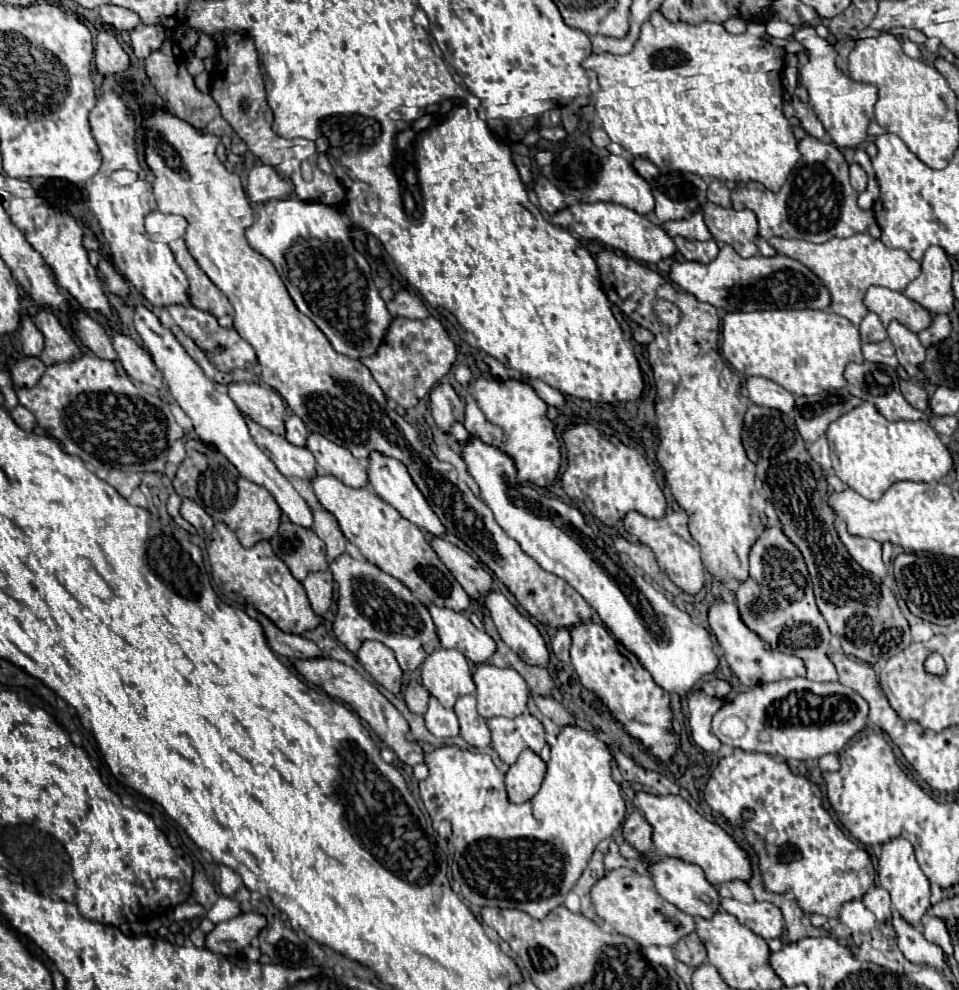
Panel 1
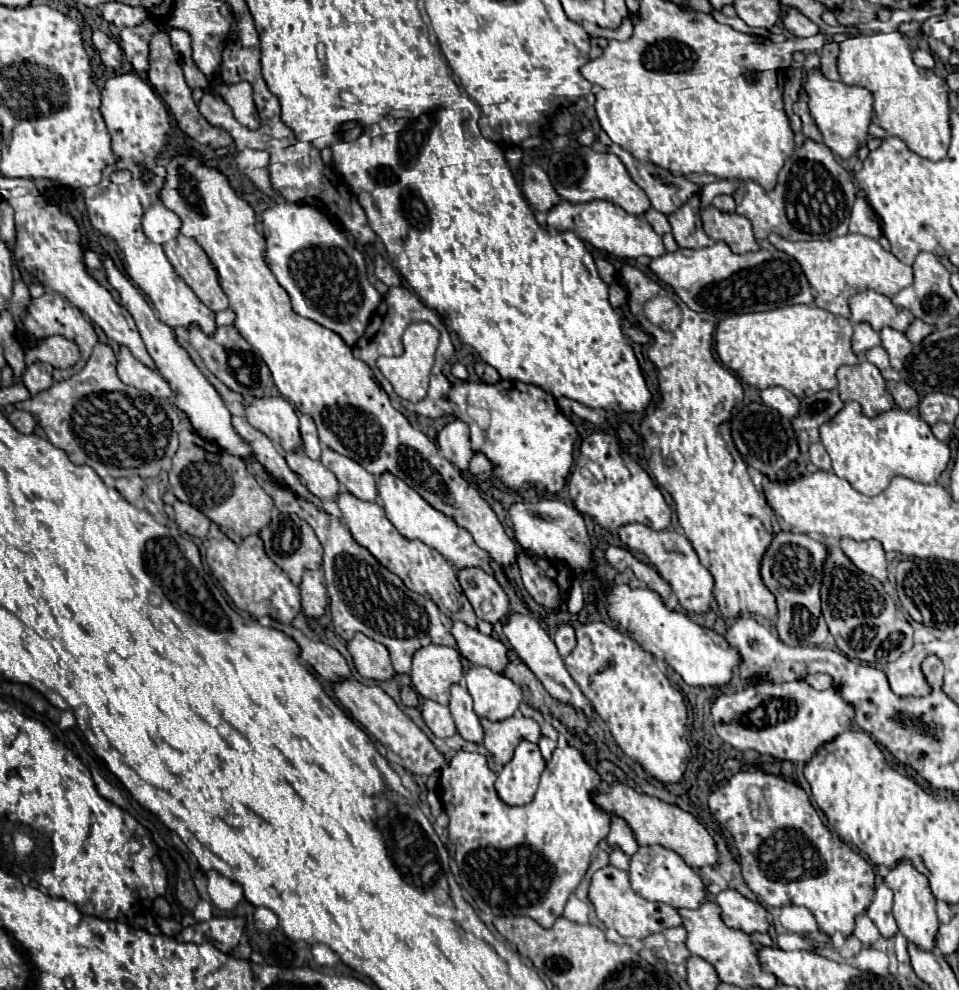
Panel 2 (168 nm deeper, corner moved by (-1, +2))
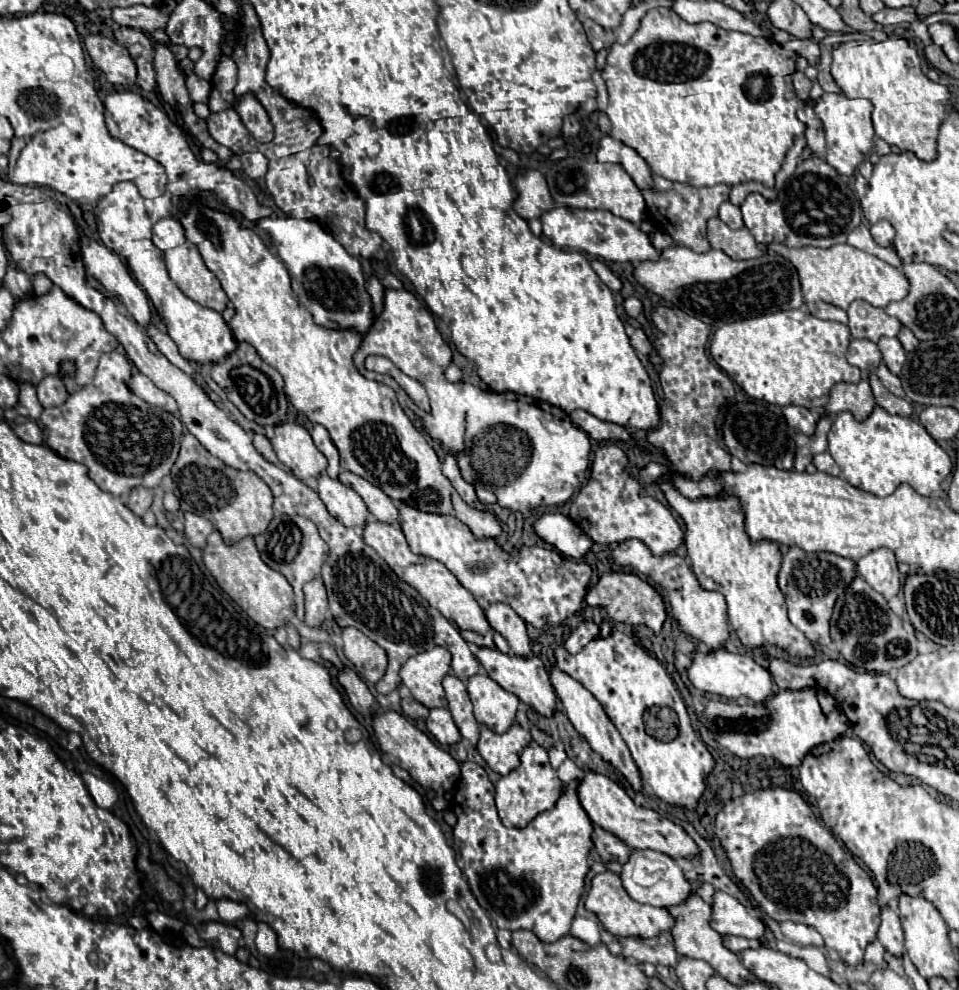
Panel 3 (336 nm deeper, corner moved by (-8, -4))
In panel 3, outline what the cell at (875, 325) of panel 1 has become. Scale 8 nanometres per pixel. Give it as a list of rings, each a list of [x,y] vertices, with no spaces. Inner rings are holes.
[[[867,338],[851,340],[849,350],[847,350],[847,362],[871,374],[881,362],[881,350],[875,342],[869,342]]]

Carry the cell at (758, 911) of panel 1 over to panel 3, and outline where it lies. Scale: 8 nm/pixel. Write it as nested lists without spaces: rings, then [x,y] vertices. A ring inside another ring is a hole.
[[[715,892],[713,896],[713,918],[711,926],[719,934],[743,936],[743,938],[761,938],[765,934],[765,924],[751,916],[749,910],[731,894]]]

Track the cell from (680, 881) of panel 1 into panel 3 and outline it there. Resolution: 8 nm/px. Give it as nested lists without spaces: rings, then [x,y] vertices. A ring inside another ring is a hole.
[[[633,850],[629,862],[623,866],[621,880],[623,880],[627,894],[633,900],[641,904],[661,906],[661,908],[681,904],[685,902],[685,898],[689,898],[689,894],[693,894],[691,882],[685,878],[685,872],[677,866],[677,862],[671,856],[657,852],[657,850]]]

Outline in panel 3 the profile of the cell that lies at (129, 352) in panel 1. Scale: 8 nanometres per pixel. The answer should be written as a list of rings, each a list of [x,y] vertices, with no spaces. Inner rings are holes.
[[[135,372],[135,374],[131,376],[131,380],[129,380],[129,388],[131,388],[139,398],[143,398],[147,404],[153,404],[153,406],[157,406],[157,408],[163,408],[163,410],[167,410],[167,412],[171,412],[171,414],[177,412],[177,402],[173,400],[173,396],[167,394],[167,392],[163,392],[163,390],[159,390],[145,374]]]

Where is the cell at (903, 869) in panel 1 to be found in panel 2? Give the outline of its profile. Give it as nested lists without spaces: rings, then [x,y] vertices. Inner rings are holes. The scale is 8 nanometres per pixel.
[[[902,862],[896,864],[888,876],[884,878],[886,886],[894,892],[894,918],[898,924],[898,932],[906,936],[906,940],[914,946],[918,946],[924,952],[932,952],[936,948],[936,932],[938,932],[938,918],[936,918],[936,900],[930,892],[930,886],[926,884],[926,878],[910,868],[910,864]]]

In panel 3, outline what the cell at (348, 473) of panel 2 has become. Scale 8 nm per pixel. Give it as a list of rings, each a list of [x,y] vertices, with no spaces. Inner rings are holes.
[[[341,470],[339,480],[345,486],[353,488],[363,498],[363,502],[367,504],[371,516],[375,516],[381,522],[389,522],[389,524],[397,522],[397,518],[399,518],[397,508],[395,508],[393,500],[381,488],[373,486],[371,482],[367,482],[365,478],[361,478],[361,476],[357,476],[357,474],[349,472],[349,470]]]

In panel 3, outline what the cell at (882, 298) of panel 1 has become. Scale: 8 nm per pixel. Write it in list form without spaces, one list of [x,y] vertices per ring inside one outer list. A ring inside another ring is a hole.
[[[855,300],[847,308],[851,338],[869,338],[879,342],[881,336],[897,336],[901,330],[901,322],[883,308],[875,308],[865,300]]]

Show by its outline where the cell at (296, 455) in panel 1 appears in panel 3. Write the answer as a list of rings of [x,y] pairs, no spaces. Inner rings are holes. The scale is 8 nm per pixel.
[[[319,474],[317,494],[323,500],[323,504],[327,506],[329,514],[333,514],[341,524],[345,524],[349,528],[365,526],[365,522],[369,518],[369,510],[353,488],[341,484],[339,480],[329,478],[327,474]]]

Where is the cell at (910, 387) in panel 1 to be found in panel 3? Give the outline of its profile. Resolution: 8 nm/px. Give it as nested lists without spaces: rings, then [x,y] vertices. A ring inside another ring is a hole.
[[[869,374],[869,380],[871,380],[875,400],[881,408],[885,408],[889,414],[899,414],[899,416],[911,416],[913,414],[913,404],[909,400],[897,398],[889,390],[885,390],[885,386],[879,382],[879,378],[875,374]]]

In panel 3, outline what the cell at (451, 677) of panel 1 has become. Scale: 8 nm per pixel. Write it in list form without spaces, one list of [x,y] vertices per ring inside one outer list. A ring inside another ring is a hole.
[[[441,646],[409,658],[401,668],[403,684],[411,690],[411,696],[427,708],[447,706],[441,686],[447,674],[451,674],[451,654]]]

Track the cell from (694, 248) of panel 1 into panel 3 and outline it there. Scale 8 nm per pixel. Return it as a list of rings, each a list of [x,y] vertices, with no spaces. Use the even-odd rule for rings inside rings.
[[[677,182],[671,190],[667,192],[657,192],[657,190],[643,190],[645,202],[647,202],[647,212],[653,224],[667,232],[677,244],[691,248],[693,252],[709,252],[711,244],[707,242],[707,220],[717,216],[719,204],[729,198],[729,186],[717,184],[717,186],[705,186],[705,188],[695,188],[689,184]]]

